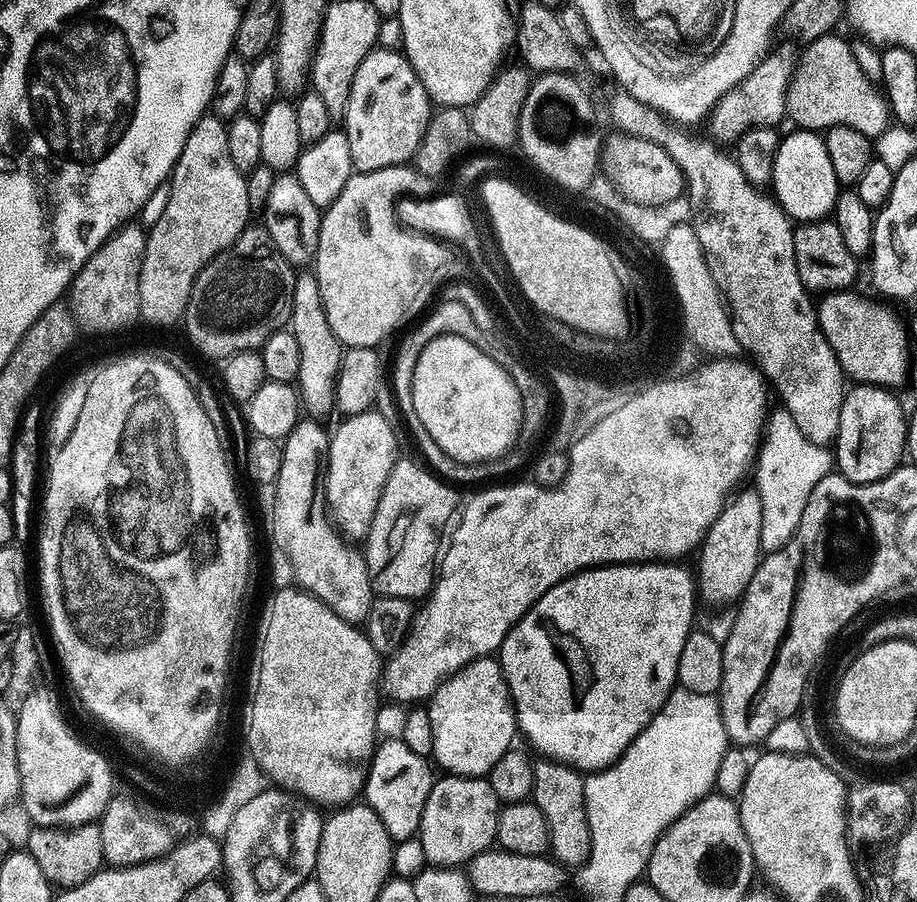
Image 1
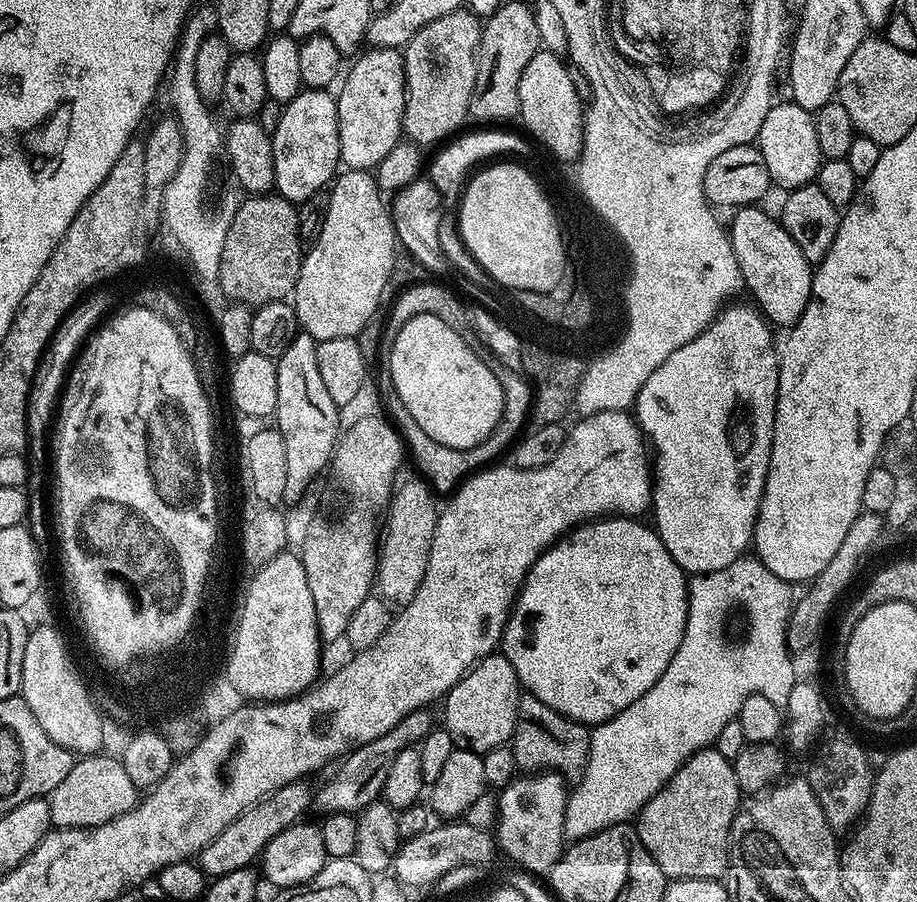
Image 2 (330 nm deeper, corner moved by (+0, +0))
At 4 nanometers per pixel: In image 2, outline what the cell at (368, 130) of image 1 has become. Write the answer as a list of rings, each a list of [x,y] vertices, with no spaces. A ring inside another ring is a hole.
[[[372,48],[365,56],[357,55],[352,69],[343,77],[339,85],[340,92],[336,96],[338,110],[338,134],[340,135],[340,162],[348,170],[375,170],[394,150],[394,146],[402,139],[404,126],[404,58],[394,48]]]

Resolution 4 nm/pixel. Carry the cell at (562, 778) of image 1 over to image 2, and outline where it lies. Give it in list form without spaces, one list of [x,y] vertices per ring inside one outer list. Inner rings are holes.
[[[521,695],[510,741],[514,762],[521,773],[535,774],[545,770],[558,772],[569,785],[579,784],[586,770],[586,762],[590,758],[591,737],[589,725],[566,718],[558,714],[558,710],[550,710],[550,706],[538,702],[538,698]]]

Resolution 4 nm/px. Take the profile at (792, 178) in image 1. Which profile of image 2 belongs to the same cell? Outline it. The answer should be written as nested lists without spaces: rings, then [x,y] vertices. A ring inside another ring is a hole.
[[[795,102],[787,103],[773,103],[766,114],[765,121],[762,122],[758,147],[766,162],[766,170],[770,174],[773,185],[781,184],[784,190],[791,190],[815,181],[822,157],[818,150],[818,137],[815,136],[812,125],[813,113],[806,111]]]

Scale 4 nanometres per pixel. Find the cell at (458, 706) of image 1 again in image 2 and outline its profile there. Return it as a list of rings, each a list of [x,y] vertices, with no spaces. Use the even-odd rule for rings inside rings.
[[[503,654],[487,656],[485,660],[478,661],[443,697],[442,727],[450,734],[455,747],[471,752],[483,754],[492,748],[507,745],[516,725],[516,707],[521,695],[520,682],[508,659]]]

